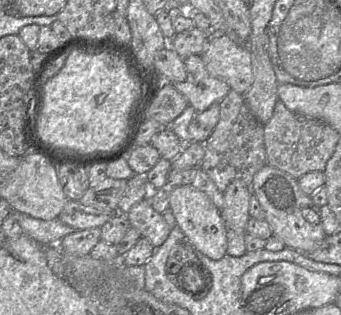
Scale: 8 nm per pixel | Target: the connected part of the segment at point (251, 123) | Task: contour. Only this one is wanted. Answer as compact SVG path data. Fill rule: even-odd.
M234 90L218 103L219 123L205 142L205 154L199 167L222 193L234 180L251 188L254 175L267 164L264 145L264 126L250 115L244 97Z

